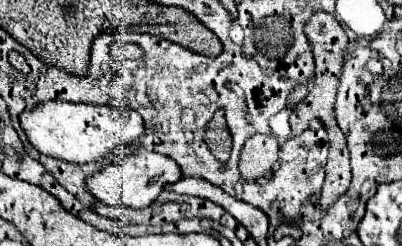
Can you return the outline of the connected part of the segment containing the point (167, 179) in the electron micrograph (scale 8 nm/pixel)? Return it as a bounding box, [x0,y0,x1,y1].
[86,149,182,209]

